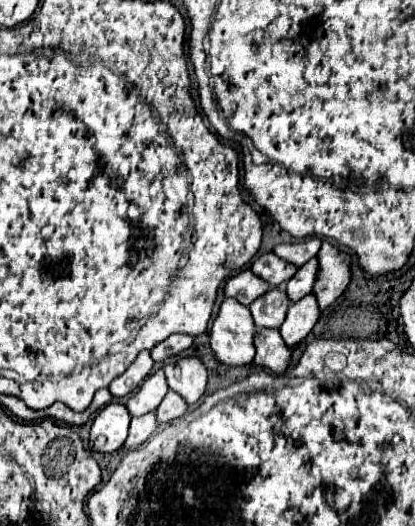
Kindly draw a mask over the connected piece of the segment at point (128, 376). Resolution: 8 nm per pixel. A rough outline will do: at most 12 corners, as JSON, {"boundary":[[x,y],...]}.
{"boundary":[[142,351],[108,389],[126,397],[150,375],[150,351]]}

